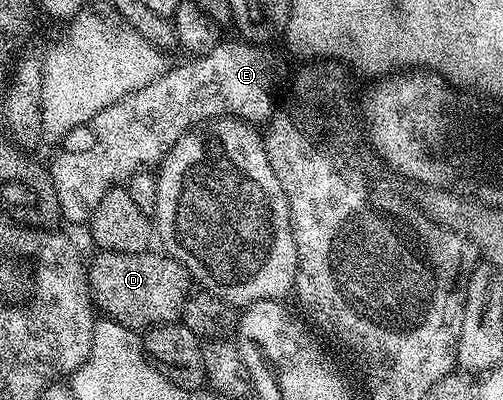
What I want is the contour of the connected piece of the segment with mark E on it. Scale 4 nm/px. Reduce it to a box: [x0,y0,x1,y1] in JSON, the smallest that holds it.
[48,41,279,224]

